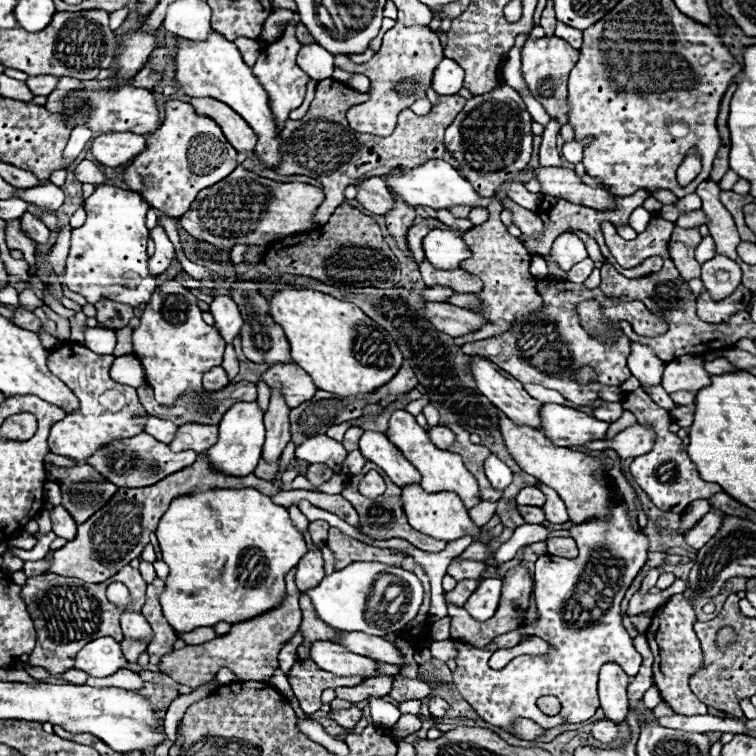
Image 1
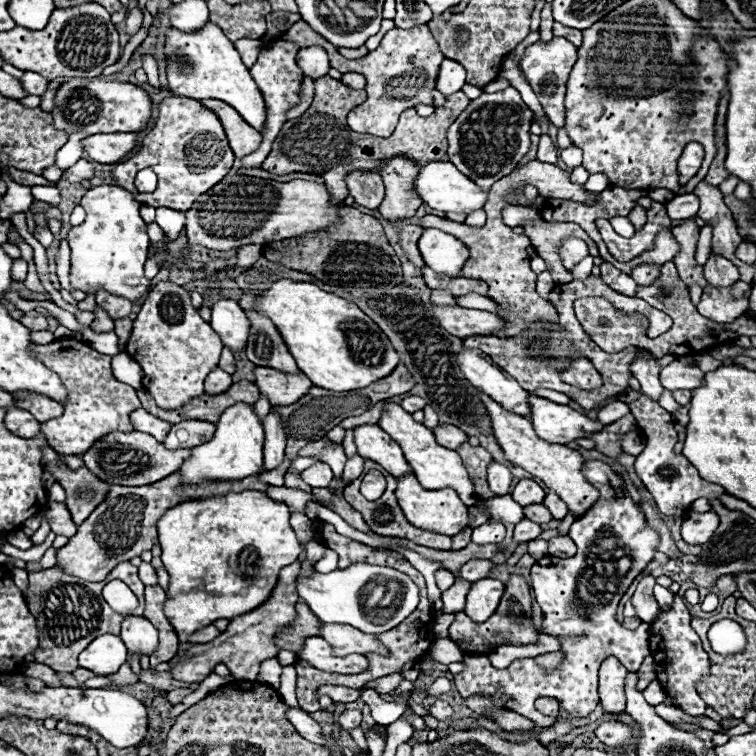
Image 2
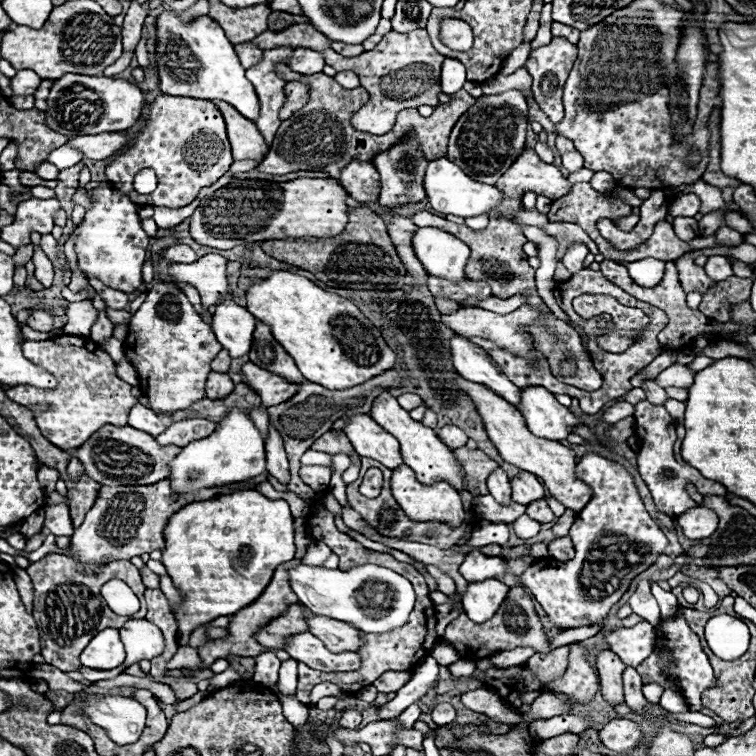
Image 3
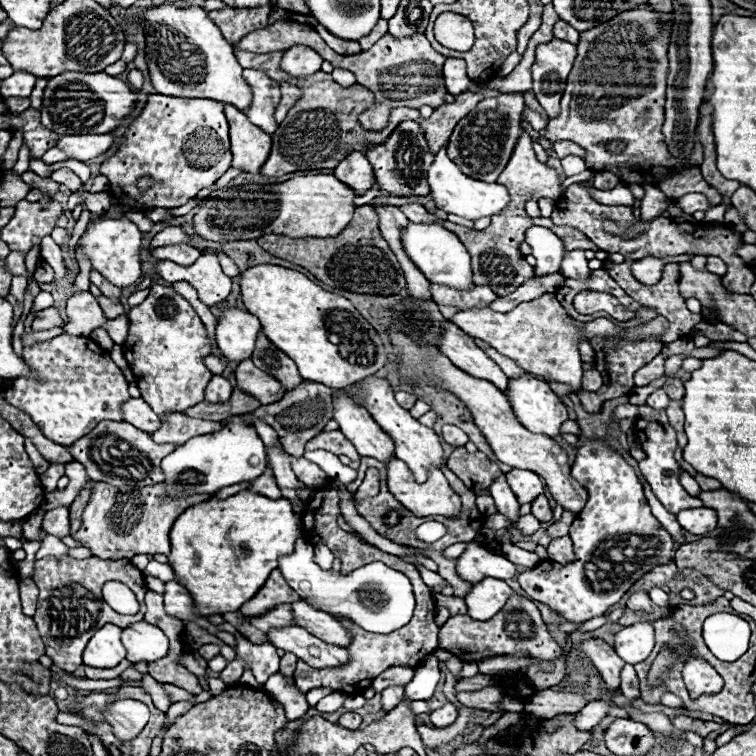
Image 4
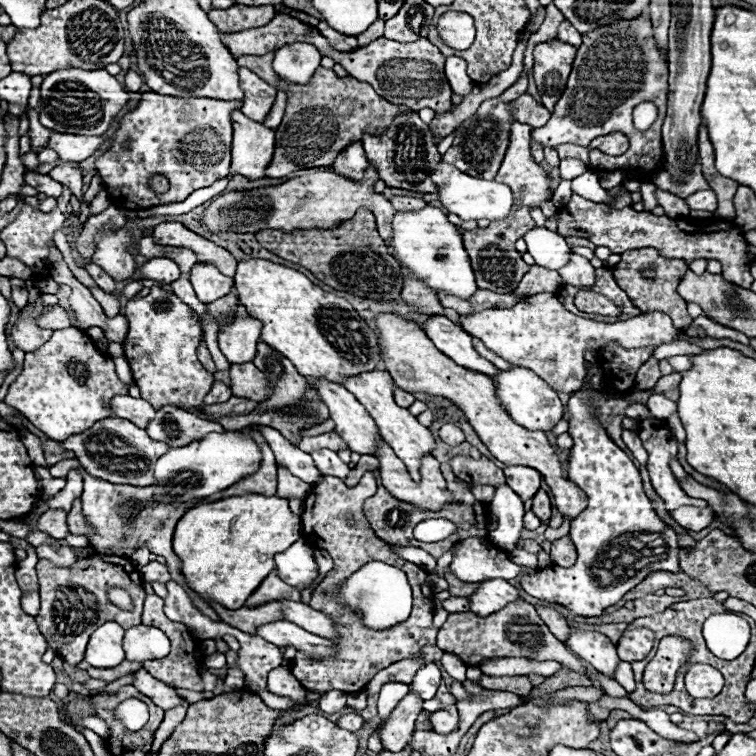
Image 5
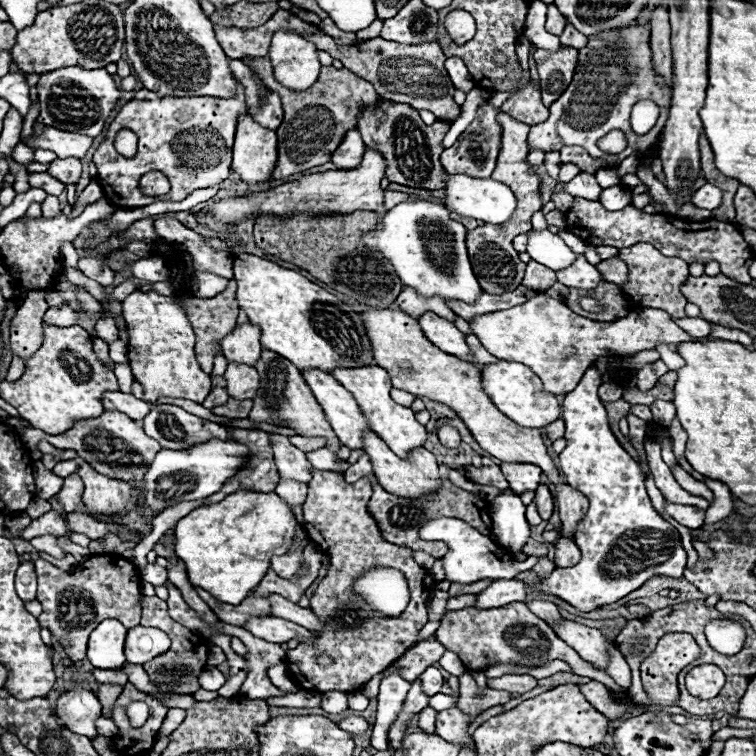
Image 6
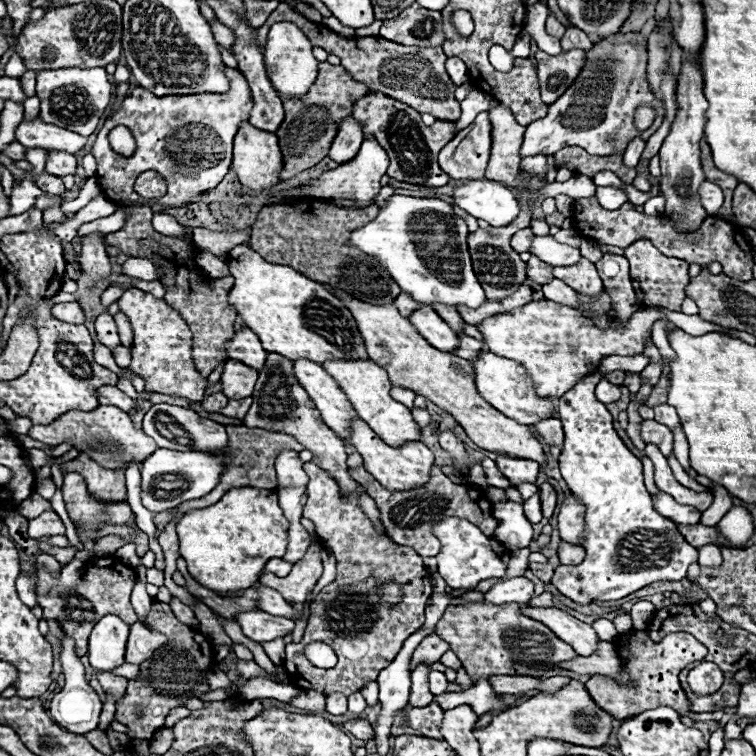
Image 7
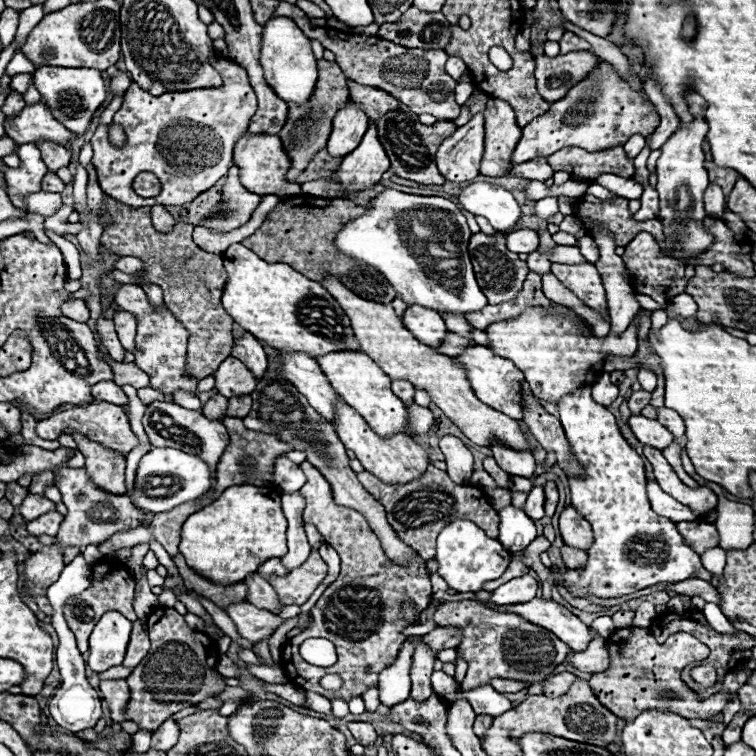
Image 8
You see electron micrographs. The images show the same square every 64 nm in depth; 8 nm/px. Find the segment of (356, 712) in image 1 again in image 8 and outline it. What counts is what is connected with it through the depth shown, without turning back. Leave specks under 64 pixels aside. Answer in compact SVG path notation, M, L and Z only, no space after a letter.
M350 722L350 724L348 724L348 728L350 728L350 732L354 734L356 742L358 742L358 744L362 744L364 748L374 746L374 742L378 740L376 730L374 730L374 728L372 728L372 724L368 724L368 722Z

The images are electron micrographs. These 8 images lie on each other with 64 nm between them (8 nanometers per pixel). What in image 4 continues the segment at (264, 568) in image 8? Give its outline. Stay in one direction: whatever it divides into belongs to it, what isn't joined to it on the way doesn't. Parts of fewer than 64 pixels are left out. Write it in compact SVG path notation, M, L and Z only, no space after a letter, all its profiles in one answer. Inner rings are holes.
M298 538L294 552L282 556L280 560L280 572L286 578L286 582L300 594L302 600L312 604L318 610L324 610L332 616L346 616L352 618L358 626L362 626L368 632L374 634L388 634L392 630L398 630L398 626L404 626L412 618L414 610L414 594L410 580L398 572L388 568L382 562L370 562L366 566L356 568L354 572L342 576L332 570L322 570L314 562L314 546L310 546L306 540ZM378 592L382 604L376 604L376 600L370 598L370 594Z

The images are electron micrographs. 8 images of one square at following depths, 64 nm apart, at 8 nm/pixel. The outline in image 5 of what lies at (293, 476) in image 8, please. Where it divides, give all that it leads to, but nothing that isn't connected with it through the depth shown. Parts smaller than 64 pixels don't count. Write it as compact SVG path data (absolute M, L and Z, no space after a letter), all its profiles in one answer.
M262 426L260 432L266 438L266 442L270 444L270 448L274 450L278 466L282 466L284 470L290 470L290 474L294 474L296 478L302 478L308 484L314 484L318 480L320 472L314 466L310 454L298 450L292 442L288 442L278 430L274 430L270 426Z

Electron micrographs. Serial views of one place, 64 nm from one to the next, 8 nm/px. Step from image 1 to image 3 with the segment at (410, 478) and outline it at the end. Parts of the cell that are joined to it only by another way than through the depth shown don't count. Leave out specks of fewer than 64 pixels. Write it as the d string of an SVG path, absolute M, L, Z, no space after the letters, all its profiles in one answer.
M346 410L342 420L346 420L344 434L350 438L354 450L360 456L374 458L386 468L396 468L402 464L398 440L386 434L386 430L382 430L368 414L352 414Z

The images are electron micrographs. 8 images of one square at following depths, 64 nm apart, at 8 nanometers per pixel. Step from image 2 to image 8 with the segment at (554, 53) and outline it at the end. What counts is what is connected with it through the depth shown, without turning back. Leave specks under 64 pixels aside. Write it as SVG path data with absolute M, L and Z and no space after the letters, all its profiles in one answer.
M568 52L556 58L548 56L536 56L536 84L538 92L546 102L558 102L558 98L564 98L570 90L570 86L576 86L580 78L586 78L590 70L594 70L600 64L600 58L592 52Z

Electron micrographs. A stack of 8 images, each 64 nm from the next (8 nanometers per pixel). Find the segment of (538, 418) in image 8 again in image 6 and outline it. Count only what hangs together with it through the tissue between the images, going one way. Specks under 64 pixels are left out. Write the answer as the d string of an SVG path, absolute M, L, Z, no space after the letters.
M556 420L556 422L552 422L550 426L544 426L544 434L554 442L554 440L558 440L558 438L562 438L564 436L564 422L562 420Z

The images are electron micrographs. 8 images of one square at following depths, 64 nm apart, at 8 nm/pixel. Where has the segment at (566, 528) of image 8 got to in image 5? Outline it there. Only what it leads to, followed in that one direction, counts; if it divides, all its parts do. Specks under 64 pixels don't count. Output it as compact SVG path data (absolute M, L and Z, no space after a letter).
M378 314L376 334L380 336L380 360L386 364L398 388L406 392L426 392L430 396L442 396L450 402L456 402L456 406L464 412L474 432L494 458L498 458L506 466L532 466L544 476L546 484L552 488L554 504L562 516L576 518L588 506L586 494L568 480L556 448L548 444L546 434L518 426L500 406L494 386L486 374L476 374L474 370L458 366L452 358L446 358L416 326L416 322L410 322L398 314Z

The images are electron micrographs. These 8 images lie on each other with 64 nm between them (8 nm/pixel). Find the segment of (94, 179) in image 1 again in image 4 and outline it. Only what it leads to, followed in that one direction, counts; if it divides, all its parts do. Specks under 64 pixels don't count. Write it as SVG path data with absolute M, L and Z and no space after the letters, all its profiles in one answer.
M68 168L54 170L54 172L50 174L50 178L52 178L54 182L58 182L58 184L68 186L72 192L78 192L78 190L80 190L80 186L82 186L82 180L80 180L72 170L68 170Z

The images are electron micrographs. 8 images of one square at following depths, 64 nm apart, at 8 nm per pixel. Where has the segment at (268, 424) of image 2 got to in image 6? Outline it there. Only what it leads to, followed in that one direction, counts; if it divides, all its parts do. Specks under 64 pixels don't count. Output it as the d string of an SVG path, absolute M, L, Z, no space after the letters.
M280 480L276 486L276 494L288 504L288 508L302 506L306 500L306 484L294 480Z

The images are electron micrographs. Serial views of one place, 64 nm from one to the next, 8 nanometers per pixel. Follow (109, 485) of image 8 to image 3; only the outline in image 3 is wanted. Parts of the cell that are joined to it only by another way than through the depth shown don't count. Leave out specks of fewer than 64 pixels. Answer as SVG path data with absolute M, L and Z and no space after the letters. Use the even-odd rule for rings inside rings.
M42 466L42 468L38 470L38 480L42 482L42 488L50 494L50 492L54 490L54 486L56 486L56 480L59 480L59 472L58 470L54 470L54 468ZM162 480L154 486L102 486L94 506L86 512L84 522L72 534L70 550L78 552L80 562L94 562L106 564L112 560L130 560L134 556L150 554L152 550L164 550L164 526L168 524L170 516L176 514L182 506L192 502L210 500L218 494L226 494L228 490L244 490L242 484L232 486L216 486L190 494L176 494L170 490L170 482Z

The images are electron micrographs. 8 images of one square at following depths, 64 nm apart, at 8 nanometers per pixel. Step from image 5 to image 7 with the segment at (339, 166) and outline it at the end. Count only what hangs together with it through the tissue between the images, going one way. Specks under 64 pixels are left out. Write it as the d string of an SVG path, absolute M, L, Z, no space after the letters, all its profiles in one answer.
M354 116L344 118L340 122L340 130L338 130L338 134L328 150L328 156L340 164L348 162L358 154L362 140L364 140L364 134L362 134L360 122Z

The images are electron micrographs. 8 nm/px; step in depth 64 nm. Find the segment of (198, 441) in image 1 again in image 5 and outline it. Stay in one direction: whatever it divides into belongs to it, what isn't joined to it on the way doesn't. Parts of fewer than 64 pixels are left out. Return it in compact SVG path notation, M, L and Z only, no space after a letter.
M162 406L156 410L156 416L146 426L146 432L150 438L158 442L170 442L172 448L186 446L198 438L204 438L210 432L224 432L224 428L218 422L202 420L184 408L176 406Z

